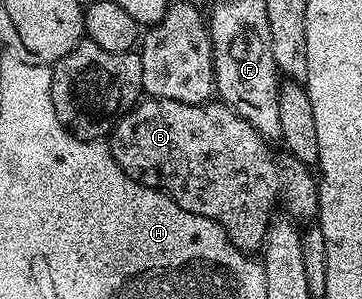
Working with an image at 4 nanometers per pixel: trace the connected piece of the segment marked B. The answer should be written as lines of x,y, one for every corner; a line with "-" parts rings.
142,98
136,107
113,124
107,142
109,152
127,177
145,187
156,187
170,195
183,209
215,221
225,230
230,241
246,253
257,253
264,248
265,234
275,218
273,210
280,199
294,220
313,221
317,218
318,180
314,172
292,158
277,159
276,153
269,151
270,144
266,139
220,101
184,103

